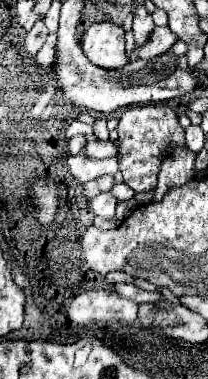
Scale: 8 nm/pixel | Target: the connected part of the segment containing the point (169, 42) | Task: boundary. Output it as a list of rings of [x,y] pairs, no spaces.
[[[156,27],[150,41],[142,47],[138,47],[138,55],[140,59],[152,59],[158,57],[166,51],[170,51],[170,47],[178,41],[178,37],[170,31],[170,27]]]

